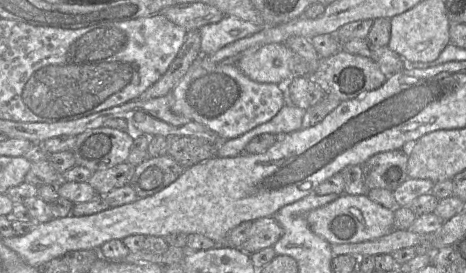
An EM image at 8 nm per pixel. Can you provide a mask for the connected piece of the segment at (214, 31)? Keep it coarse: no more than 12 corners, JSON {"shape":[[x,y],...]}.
{"shape":[[234,16],[200,29],[201,55],[210,55],[267,26]]}

